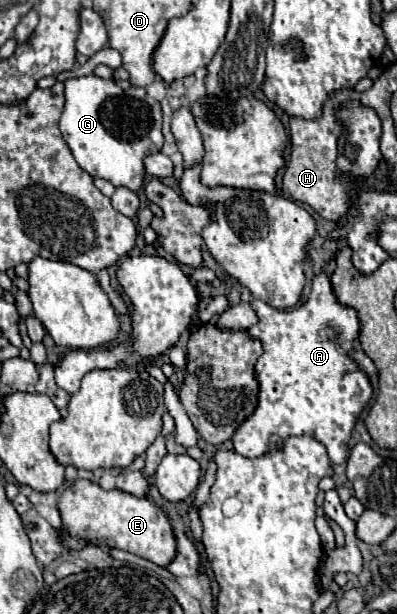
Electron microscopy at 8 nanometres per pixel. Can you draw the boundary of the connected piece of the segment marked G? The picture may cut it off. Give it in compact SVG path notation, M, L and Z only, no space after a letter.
M95 74L71 78L65 82L65 110L59 130L77 164L93 178L103 178L115 188L125 186L139 192L145 182L143 158L161 152L161 104L149 98L145 88L119 88L115 80L103 80Z

